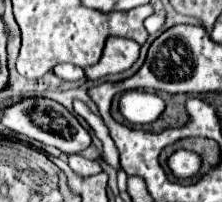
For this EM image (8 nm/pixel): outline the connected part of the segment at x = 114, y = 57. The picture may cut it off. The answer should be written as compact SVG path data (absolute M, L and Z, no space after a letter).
M112 35L106 41L102 59L96 65L92 65L86 71L86 75L88 75L88 79L100 79L110 73L126 71L136 63L138 57L140 57L140 45L136 41Z

